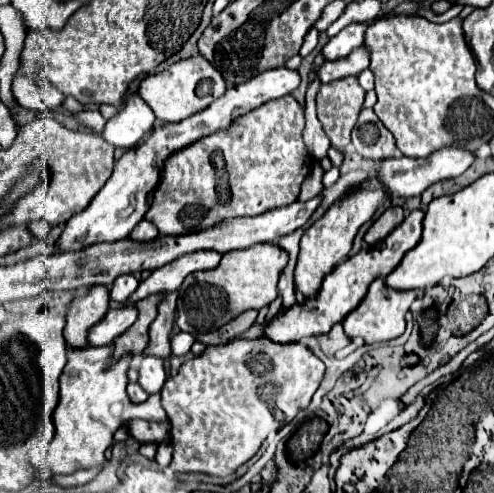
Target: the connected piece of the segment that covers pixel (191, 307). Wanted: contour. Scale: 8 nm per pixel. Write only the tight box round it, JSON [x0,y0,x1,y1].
[177,244,289,334]

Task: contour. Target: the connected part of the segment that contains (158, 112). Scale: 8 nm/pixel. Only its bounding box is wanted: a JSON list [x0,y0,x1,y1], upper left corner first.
[139,56,225,122]

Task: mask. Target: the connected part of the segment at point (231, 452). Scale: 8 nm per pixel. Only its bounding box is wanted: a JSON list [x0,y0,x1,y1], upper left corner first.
[161,336,325,476]

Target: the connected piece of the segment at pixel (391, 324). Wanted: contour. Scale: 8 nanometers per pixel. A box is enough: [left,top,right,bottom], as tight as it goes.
[343,278,415,344]

